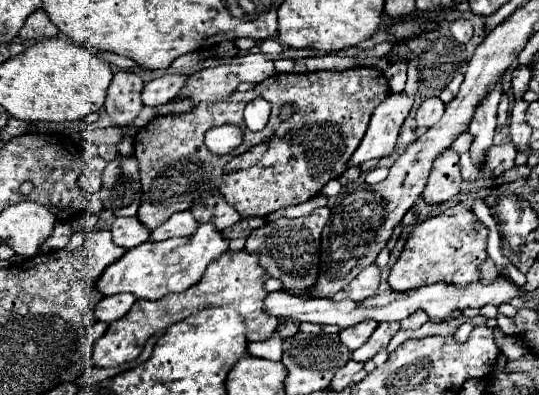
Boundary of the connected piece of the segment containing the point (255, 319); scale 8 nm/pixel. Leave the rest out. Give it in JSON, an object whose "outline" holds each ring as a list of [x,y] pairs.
{"outline":[[[226,251],[222,257],[218,257],[216,261],[212,261],[208,265],[202,281],[196,283],[194,287],[190,287],[182,293],[170,293],[170,295],[162,297],[160,301],[138,299],[132,305],[132,311],[128,311],[128,315],[124,315],[124,319],[110,323],[108,331],[94,343],[92,363],[96,367],[118,367],[118,365],[124,365],[128,361],[134,361],[142,353],[146,341],[152,335],[156,335],[156,333],[168,329],[170,325],[190,317],[192,313],[198,313],[204,307],[236,305],[238,311],[246,317],[248,341],[266,341],[272,337],[272,333],[278,327],[278,319],[266,315],[266,311],[264,311],[264,299],[268,295],[268,291],[264,289],[264,281],[268,277],[270,275],[262,271],[256,253]]]}

